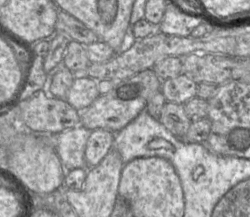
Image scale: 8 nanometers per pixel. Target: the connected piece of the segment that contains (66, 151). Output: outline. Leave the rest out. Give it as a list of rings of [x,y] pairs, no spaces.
[[[79,124],[55,134],[57,136],[55,151],[66,171],[76,168],[85,168],[87,170],[91,168],[87,166],[84,157],[85,146],[91,130]]]

